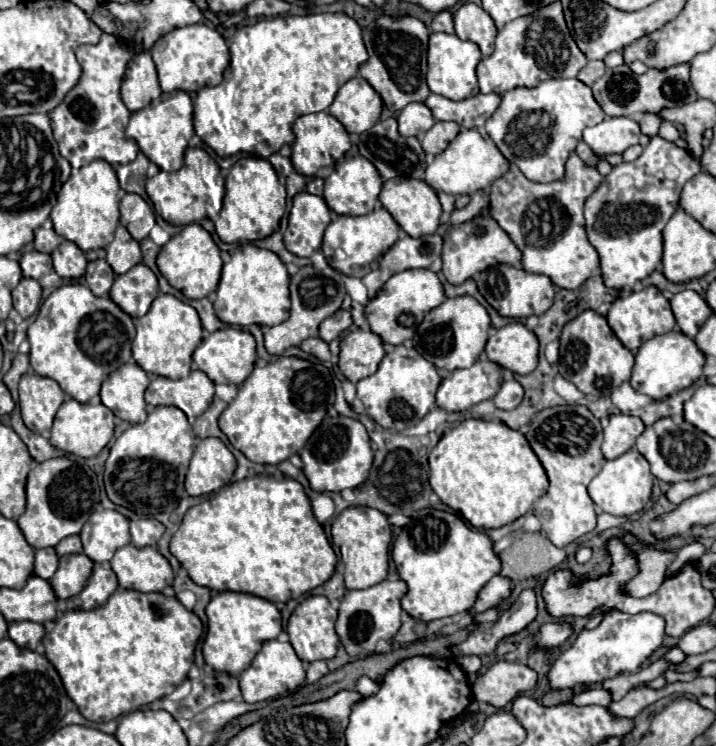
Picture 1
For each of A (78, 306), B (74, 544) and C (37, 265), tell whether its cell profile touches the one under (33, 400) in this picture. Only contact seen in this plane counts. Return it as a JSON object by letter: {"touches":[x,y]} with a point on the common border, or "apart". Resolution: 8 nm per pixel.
{"A":{"touches":[51,379]},"B":"apart","C":"apart"}

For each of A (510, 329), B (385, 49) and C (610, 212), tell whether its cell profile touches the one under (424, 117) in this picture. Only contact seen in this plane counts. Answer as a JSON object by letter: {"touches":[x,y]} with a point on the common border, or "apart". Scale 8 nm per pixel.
{"A":"apart","B":{"touches":[409,103]},"C":"apart"}

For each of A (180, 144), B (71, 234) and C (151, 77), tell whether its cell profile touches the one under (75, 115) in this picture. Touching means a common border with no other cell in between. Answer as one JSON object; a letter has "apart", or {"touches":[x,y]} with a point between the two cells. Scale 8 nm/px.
{"A":{"touches":[127,136]},"B":{"touches":[96,159]},"C":{"touches":[123,80]}}

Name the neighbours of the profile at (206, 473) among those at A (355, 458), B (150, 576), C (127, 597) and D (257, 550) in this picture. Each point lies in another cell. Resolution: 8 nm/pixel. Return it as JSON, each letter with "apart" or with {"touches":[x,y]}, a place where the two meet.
{"A":"apart","B":"apart","C":"apart","D":{"touches":[216,491]}}

